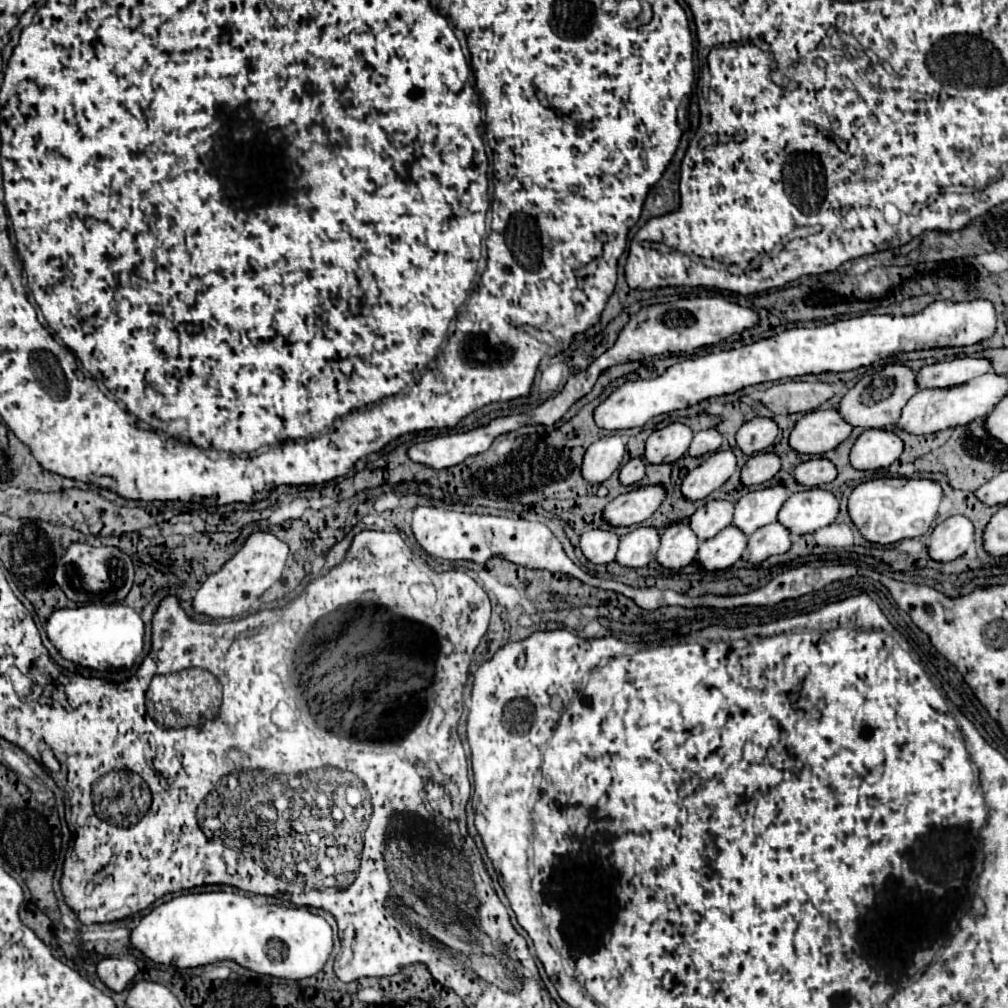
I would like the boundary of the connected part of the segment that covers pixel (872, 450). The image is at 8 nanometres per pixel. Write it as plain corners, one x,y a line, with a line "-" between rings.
865,430
851,448
851,466
855,470
889,468
903,452
903,442
887,430

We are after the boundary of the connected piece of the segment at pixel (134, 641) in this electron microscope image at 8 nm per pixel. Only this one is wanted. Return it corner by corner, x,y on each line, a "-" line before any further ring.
91,604
81,608
55,610
47,620
45,630
51,644
59,650
63,658
91,670
131,668
137,656
143,652
145,624
141,616
125,604
111,604
111,606

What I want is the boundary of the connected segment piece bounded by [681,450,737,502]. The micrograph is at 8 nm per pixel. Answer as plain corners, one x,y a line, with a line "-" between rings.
731,450
713,452
701,466
691,470
681,482
681,494
685,500
703,500
735,472
735,456

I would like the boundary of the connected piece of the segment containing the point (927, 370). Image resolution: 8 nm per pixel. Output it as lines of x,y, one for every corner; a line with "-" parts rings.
953,358
925,366
917,372
917,386
925,388
949,388
969,382
981,374
991,372
991,362
983,358

